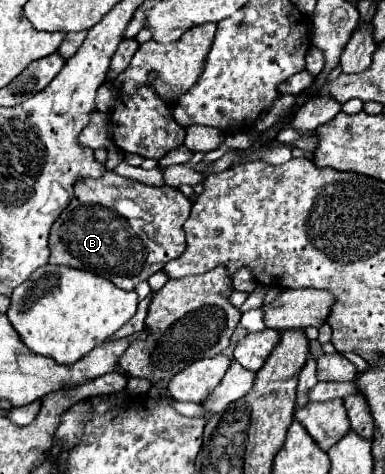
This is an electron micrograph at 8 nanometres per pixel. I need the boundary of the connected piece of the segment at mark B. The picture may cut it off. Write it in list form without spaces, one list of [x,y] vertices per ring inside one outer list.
[[[105,172],[97,180],[81,178],[75,184],[75,196],[69,208],[51,226],[49,262],[87,270],[111,280],[115,286],[123,290],[135,290],[135,286],[141,280],[147,280],[151,274],[163,270],[169,260],[175,260],[177,256],[181,256],[181,252],[185,252],[183,224],[189,218],[189,212],[191,212],[191,200],[185,198],[181,190],[171,186],[147,186],[137,180],[117,176],[115,172]]]

